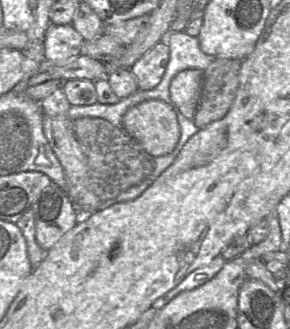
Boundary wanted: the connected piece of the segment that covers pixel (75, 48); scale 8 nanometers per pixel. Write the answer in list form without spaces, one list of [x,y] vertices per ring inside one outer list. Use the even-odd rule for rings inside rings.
[[[50,25],[44,40],[44,60],[48,63],[66,63],[81,54],[84,39],[70,25]]]

